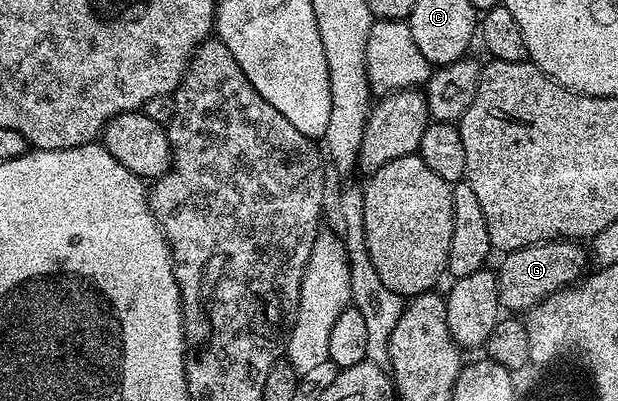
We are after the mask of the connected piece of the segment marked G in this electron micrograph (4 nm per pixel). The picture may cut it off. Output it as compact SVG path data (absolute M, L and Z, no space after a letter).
M557 239L505 252L501 256L504 258L500 261L500 269L495 270L501 306L508 311L531 311L547 297L575 286L585 276L584 264L590 261L589 254L576 245L579 244L572 239Z

